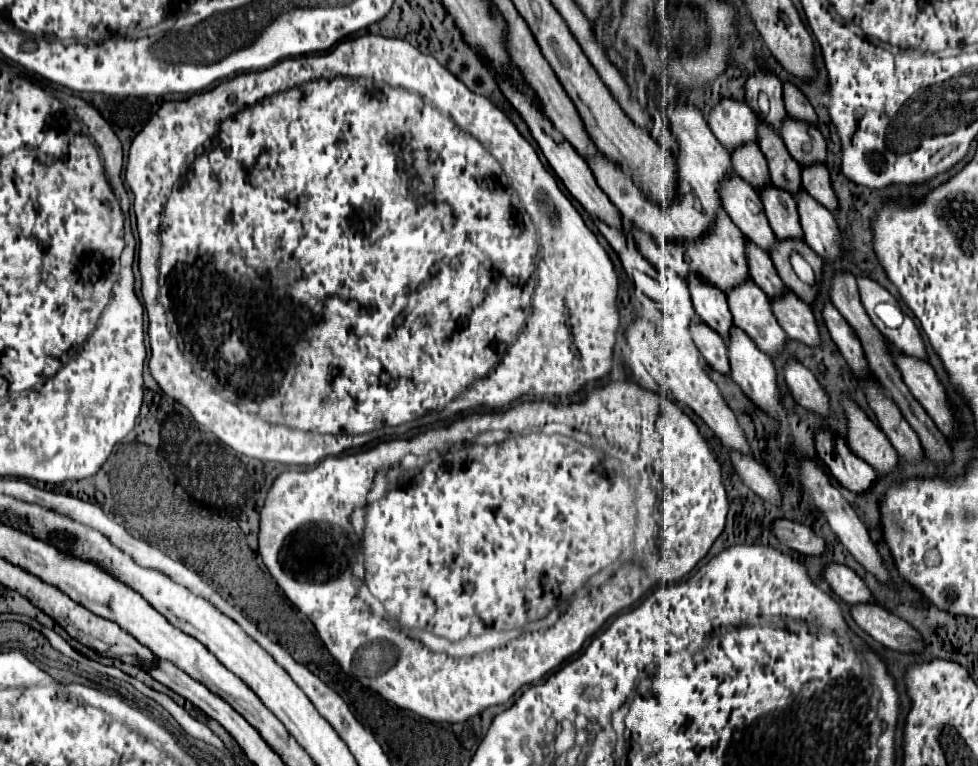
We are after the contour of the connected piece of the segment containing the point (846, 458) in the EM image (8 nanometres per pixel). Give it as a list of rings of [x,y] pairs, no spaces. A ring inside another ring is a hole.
[[[830,432],[816,434],[816,448],[822,462],[830,468],[836,480],[854,494],[866,494],[876,484],[876,472],[862,458],[852,454],[844,438]]]

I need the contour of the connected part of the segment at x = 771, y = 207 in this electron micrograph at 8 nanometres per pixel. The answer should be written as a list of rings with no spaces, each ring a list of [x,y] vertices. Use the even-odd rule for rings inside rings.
[[[768,186],[760,192],[760,198],[776,238],[786,240],[786,238],[802,236],[802,226],[798,224],[798,208],[794,204],[794,196],[774,186]]]

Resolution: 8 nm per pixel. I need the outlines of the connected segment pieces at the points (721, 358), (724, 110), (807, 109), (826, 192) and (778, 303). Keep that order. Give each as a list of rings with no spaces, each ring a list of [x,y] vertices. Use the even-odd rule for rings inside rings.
[[[694,322],[690,326],[690,334],[692,334],[694,344],[702,352],[702,356],[706,358],[706,362],[716,372],[722,372],[724,376],[730,376],[730,360],[726,360],[726,344],[724,344],[724,340],[702,322]]]
[[[722,100],[714,106],[708,126],[728,152],[738,150],[742,144],[758,142],[758,118],[746,104],[734,100]]]
[[[784,84],[784,104],[790,116],[794,116],[796,120],[802,122],[810,122],[812,126],[816,126],[816,112],[810,106],[810,102],[806,100],[806,96],[792,84]]]
[[[812,164],[808,168],[802,168],[802,186],[814,200],[818,200],[824,208],[838,208],[838,198],[834,196],[832,182],[830,182],[830,172],[822,164]]]
[[[794,292],[772,300],[772,310],[778,318],[778,324],[792,340],[798,340],[810,348],[822,346],[822,336],[812,310],[806,308],[806,304]]]

